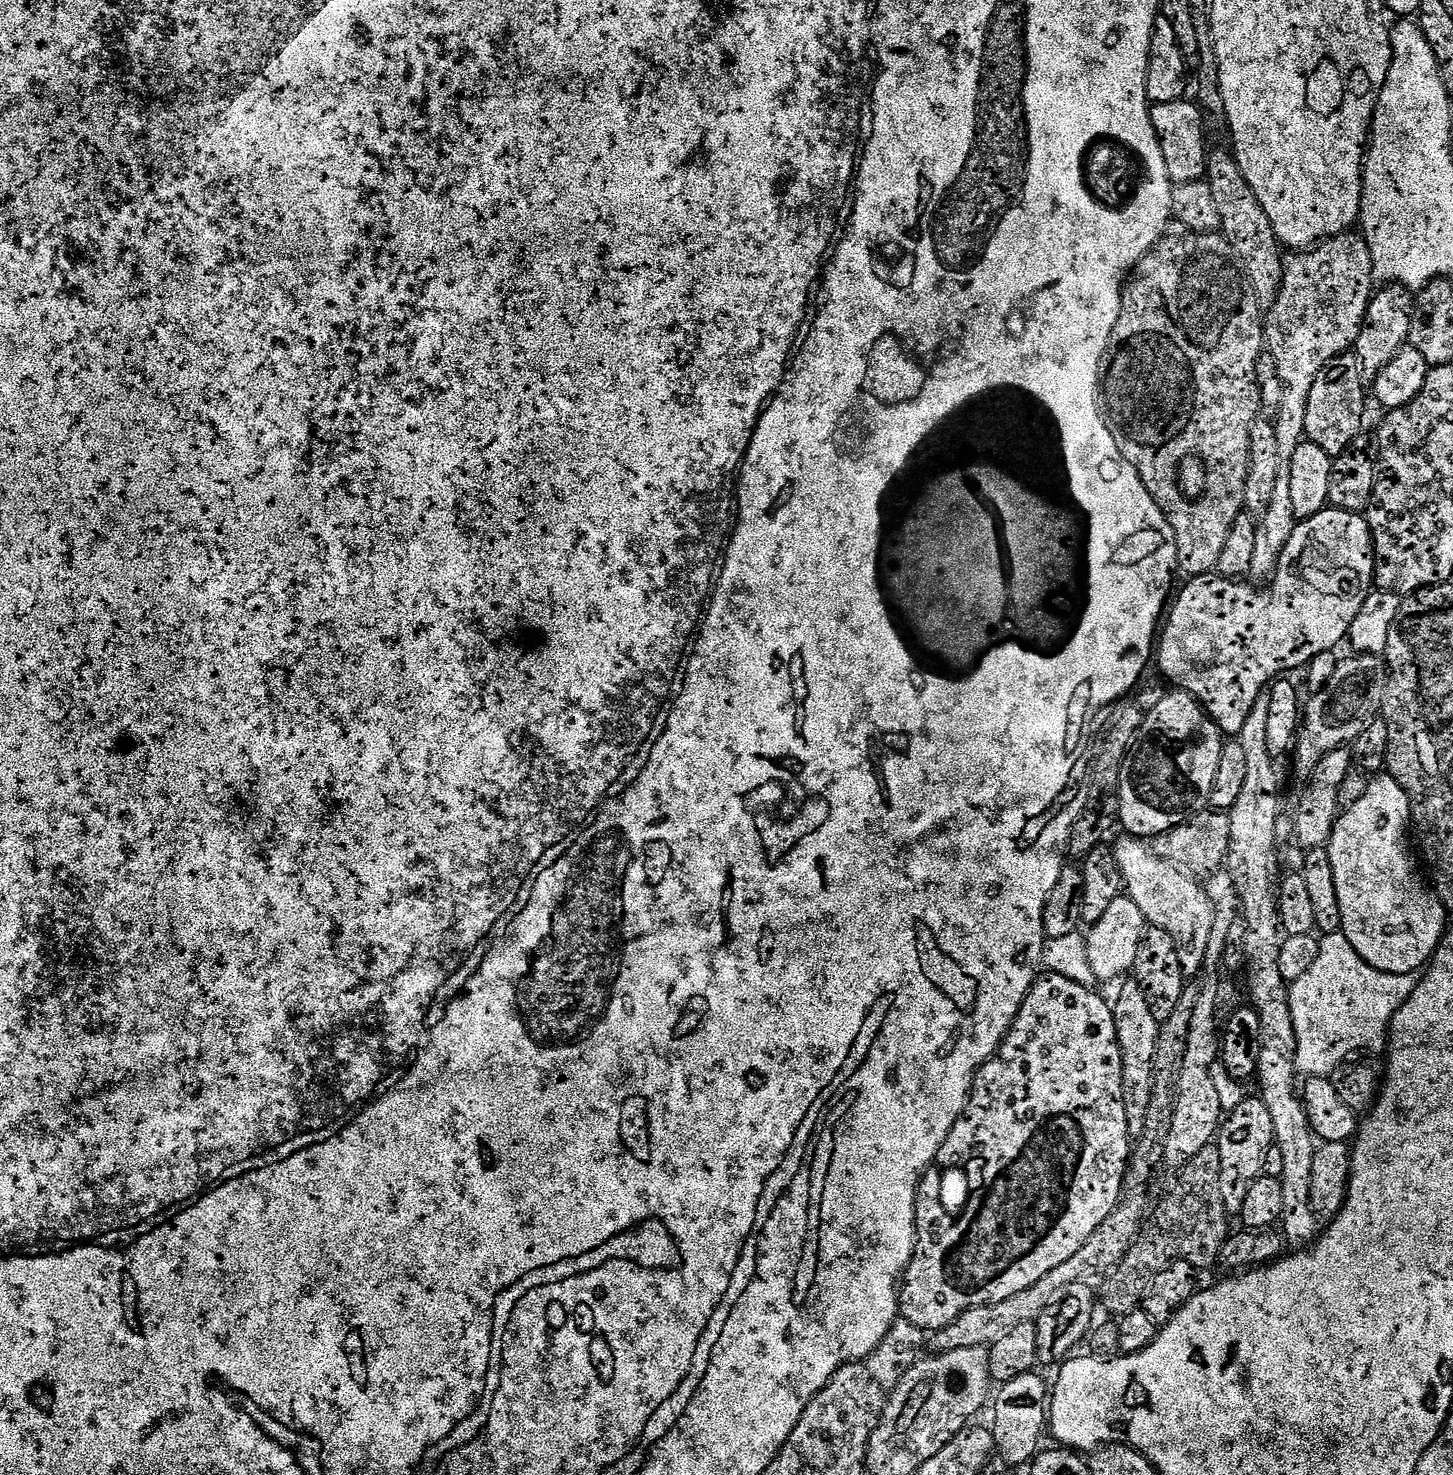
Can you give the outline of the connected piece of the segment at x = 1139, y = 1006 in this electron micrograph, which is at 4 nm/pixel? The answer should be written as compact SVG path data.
M1135 978L1125 979L1120 986L1120 993L1117 994L1116 1000L1114 999L1114 1011L1116 1037L1122 1054L1124 1101L1129 1114L1142 1114L1150 1106L1152 1097L1152 1077L1156 1070L1156 1043L1161 1021L1154 1018L1154 1013L1150 1011L1150 1002L1146 1002L1146 994Z

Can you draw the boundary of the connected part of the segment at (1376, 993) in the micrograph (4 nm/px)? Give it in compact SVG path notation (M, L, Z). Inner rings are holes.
M1343 931L1321 935L1319 937L1318 958L1310 965L1310 970L1302 978L1291 981L1288 990L1290 1014L1294 1022L1296 1035L1296 1071L1301 1077L1331 1077L1332 1071L1345 1060L1357 1054L1383 1053L1388 1046L1388 1029L1392 1026L1394 1014L1414 994L1420 981L1420 972L1410 974L1390 974L1367 964L1350 946Z

